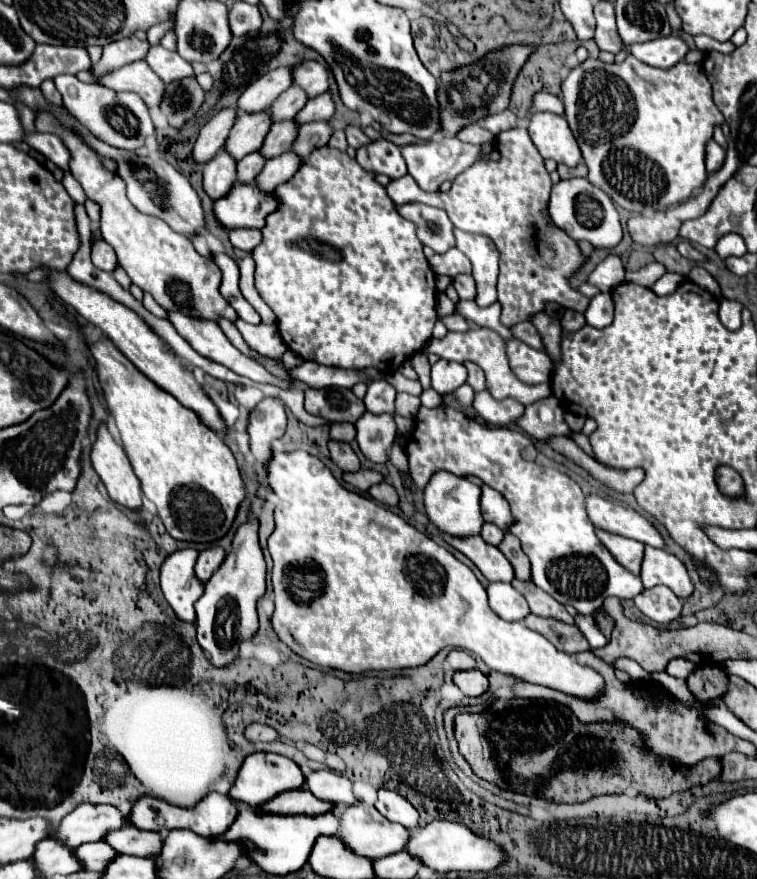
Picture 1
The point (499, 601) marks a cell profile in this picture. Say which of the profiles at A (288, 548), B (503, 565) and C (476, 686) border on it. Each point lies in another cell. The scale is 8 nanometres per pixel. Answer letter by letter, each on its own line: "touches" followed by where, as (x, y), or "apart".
A: touches (495, 611)
B: touches (500, 581)
C: apart

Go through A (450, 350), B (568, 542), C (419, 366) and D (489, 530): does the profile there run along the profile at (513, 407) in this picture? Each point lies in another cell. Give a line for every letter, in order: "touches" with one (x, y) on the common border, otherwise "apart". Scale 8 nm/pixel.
A: touches (504, 399)
B: touches (501, 426)
C: apart
D: apart

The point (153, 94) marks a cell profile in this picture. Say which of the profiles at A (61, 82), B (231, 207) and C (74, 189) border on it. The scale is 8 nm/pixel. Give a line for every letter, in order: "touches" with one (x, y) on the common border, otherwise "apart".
A: touches (115, 91)
B: apart
C: apart

